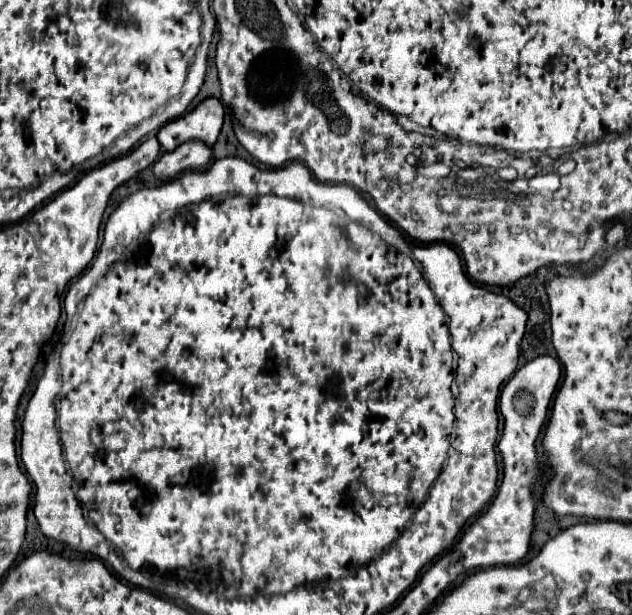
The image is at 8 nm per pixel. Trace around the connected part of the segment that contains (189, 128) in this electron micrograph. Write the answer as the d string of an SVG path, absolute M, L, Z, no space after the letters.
M209 97L201 101L189 115L163 125L157 133L157 141L165 151L173 151L185 141L203 141L207 147L213 147L219 137L221 125L223 105L215 97Z

